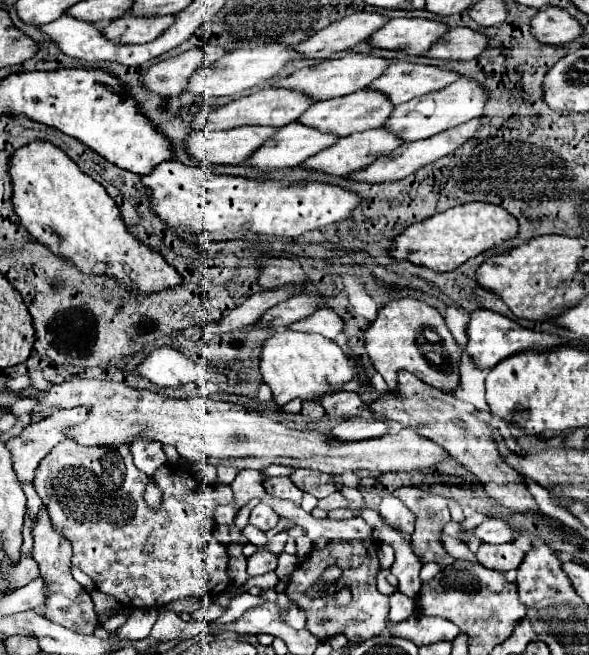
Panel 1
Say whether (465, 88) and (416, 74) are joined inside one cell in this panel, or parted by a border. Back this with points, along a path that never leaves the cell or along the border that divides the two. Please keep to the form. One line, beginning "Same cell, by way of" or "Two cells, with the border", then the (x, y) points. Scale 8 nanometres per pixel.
Two cells, with the border (395, 106), (426, 95), (426, 93), (444, 90), (444, 87), (451, 85), (463, 76)

